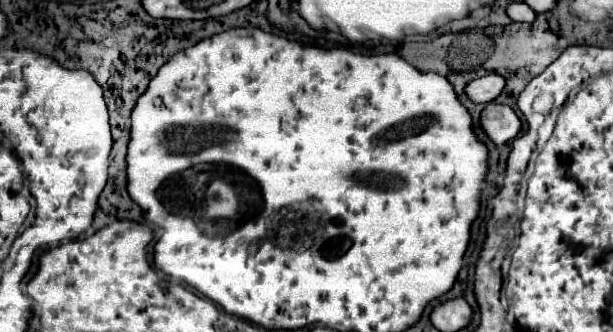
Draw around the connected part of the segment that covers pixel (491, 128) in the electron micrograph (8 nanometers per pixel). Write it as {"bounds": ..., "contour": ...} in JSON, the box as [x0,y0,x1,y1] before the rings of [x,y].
{"bounds":[480,103,522,145],"contour":[[[488,103],[482,109],[480,125],[496,145],[512,141],[522,127],[518,115],[508,105],[498,105],[498,103]]]}

